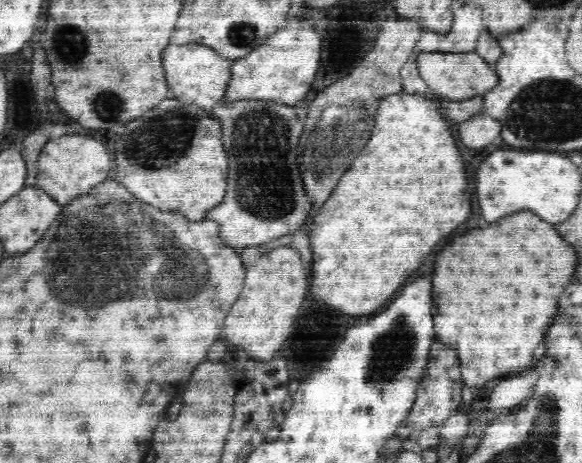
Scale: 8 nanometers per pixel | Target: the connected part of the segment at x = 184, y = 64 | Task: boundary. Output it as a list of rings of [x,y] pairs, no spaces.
[[[168,45],[162,53],[166,81],[170,91],[182,103],[211,113],[213,107],[222,102],[226,87],[230,83],[231,60],[221,56],[217,50],[206,45]]]

